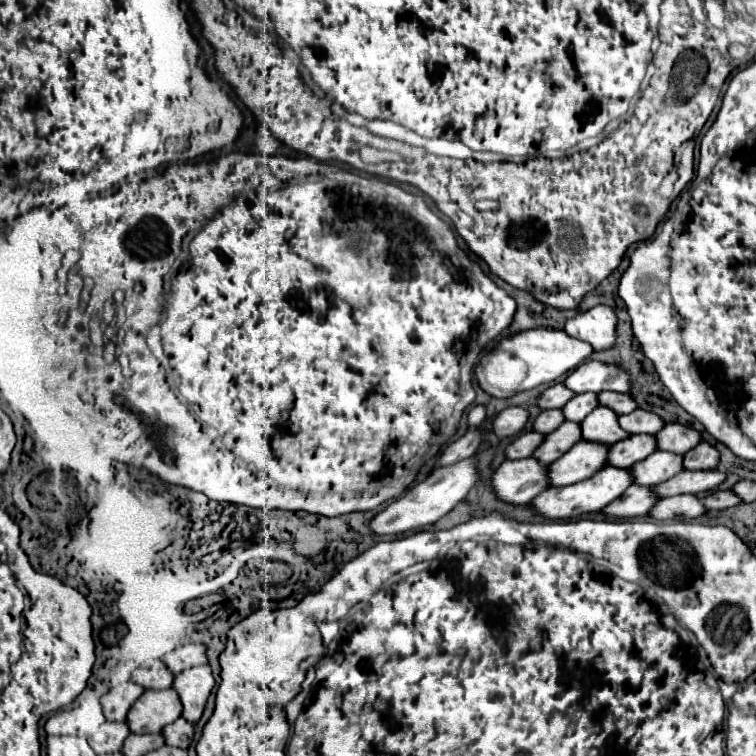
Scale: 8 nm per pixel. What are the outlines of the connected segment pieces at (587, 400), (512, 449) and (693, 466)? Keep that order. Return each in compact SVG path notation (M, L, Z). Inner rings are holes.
M584 393L584 395L576 395L572 401L568 401L562 411L564 411L564 417L566 417L568 421L580 423L580 421L582 421L588 413L592 413L596 407L598 407L596 395Z
M528 431L528 433L522 433L512 445L508 445L506 449L506 457L508 459L524 459L524 457L530 457L536 447L540 447L544 435L542 433L536 433L536 431Z
M706 441L698 443L692 451L684 455L684 469L698 471L698 469L716 469L720 463L720 453Z

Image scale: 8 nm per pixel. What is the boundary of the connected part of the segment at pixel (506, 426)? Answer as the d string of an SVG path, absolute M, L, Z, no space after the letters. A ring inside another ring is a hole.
M508 407L504 409L502 413L496 415L494 419L494 433L504 439L504 437L512 437L512 435L518 435L526 423L530 419L530 413L522 407Z

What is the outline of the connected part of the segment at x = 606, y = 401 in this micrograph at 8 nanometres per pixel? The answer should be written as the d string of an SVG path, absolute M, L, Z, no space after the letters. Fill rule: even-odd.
M604 391L604 393L598 393L598 401L600 405L606 405L610 407L612 411L616 411L618 415L624 415L624 413L632 413L636 407L636 401L632 401L630 395L626 393L612 393L612 391Z

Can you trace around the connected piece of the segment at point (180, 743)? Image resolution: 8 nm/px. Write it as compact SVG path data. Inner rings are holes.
M180 717L174 723L166 725L162 729L162 735L166 737L168 745L188 749L188 745L194 741L194 723L188 723L184 717Z

